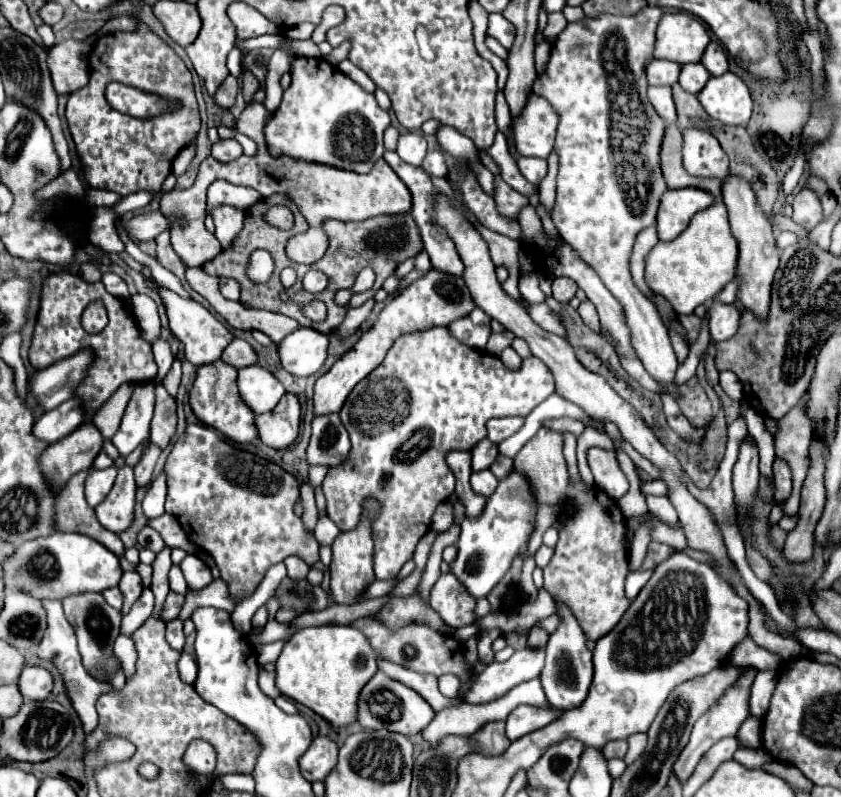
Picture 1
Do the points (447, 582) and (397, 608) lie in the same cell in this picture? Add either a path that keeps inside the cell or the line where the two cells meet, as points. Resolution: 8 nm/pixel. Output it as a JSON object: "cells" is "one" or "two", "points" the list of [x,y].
{"cells":"two","points":[[429,604],[429,606],[431,606],[437,613],[439,613],[440,617],[442,618],[442,621],[444,621],[446,625],[453,627],[455,630]]}

